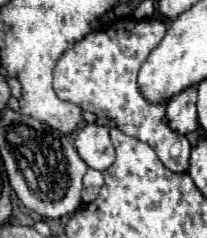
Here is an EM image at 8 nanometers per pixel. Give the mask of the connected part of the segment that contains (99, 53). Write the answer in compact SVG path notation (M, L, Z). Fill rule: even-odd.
M119 18L105 30L91 32L61 56L55 68L53 88L59 98L77 104L83 110L89 110L99 118L113 120L123 134L149 144L157 152L165 168L181 174L187 172L191 144L185 136L169 130L163 120L165 106L147 102L137 88L137 72L149 52L163 40L165 32L167 24L161 18Z

